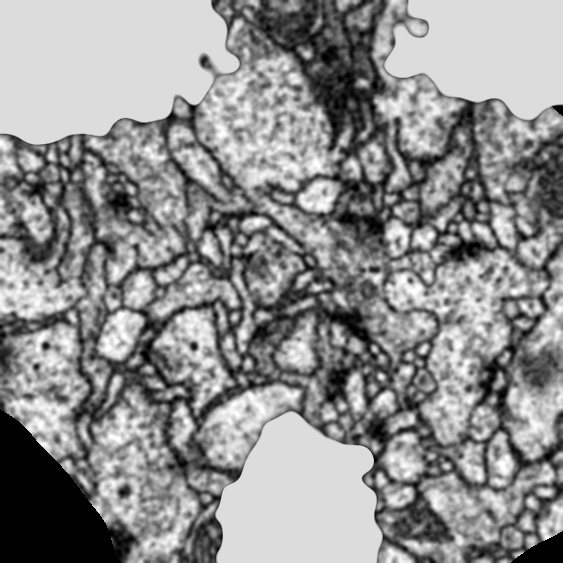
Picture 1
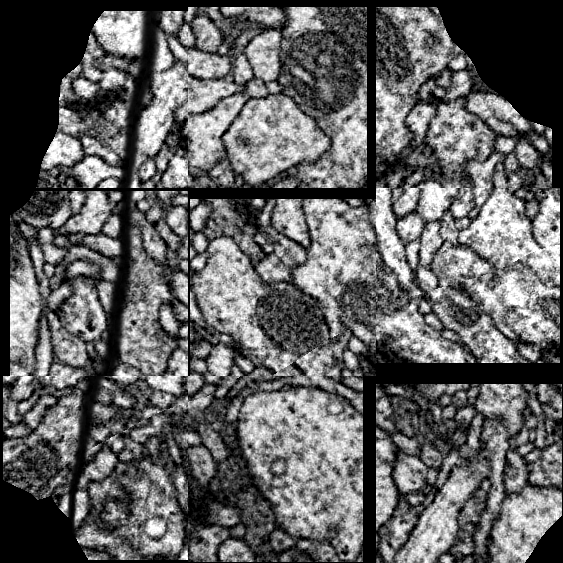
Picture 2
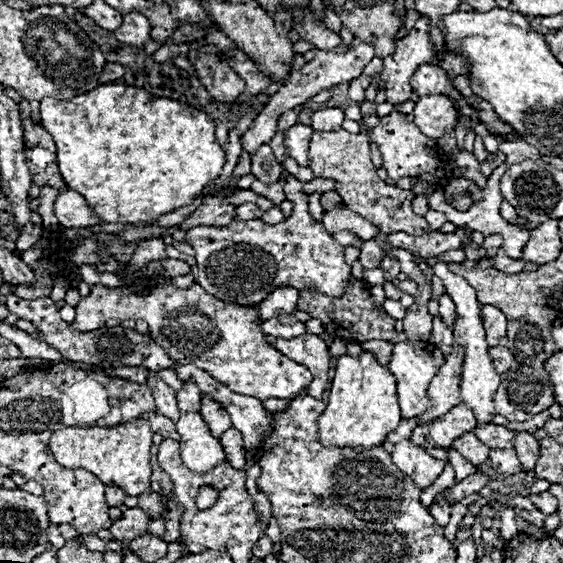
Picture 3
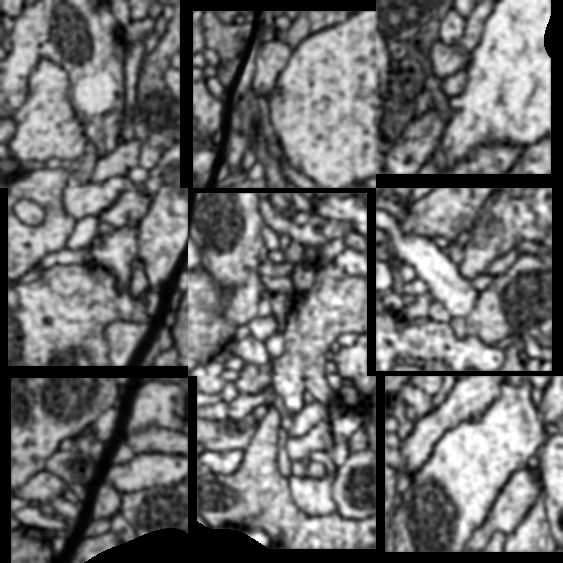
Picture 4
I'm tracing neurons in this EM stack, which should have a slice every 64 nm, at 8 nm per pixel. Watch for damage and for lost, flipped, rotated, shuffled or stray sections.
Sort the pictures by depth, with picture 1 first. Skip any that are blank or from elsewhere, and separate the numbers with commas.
1, 4, 3, 2

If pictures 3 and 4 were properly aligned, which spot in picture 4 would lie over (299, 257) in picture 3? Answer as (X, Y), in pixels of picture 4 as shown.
(238, 275)

